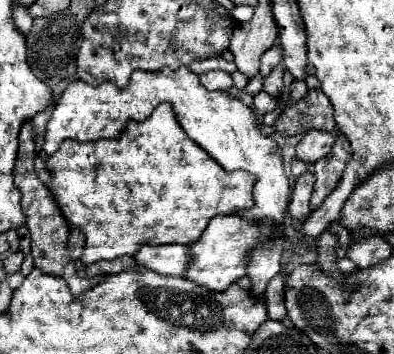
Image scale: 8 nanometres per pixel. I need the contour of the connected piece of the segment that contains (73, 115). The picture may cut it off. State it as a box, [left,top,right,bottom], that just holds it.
[43,67,317,299]

